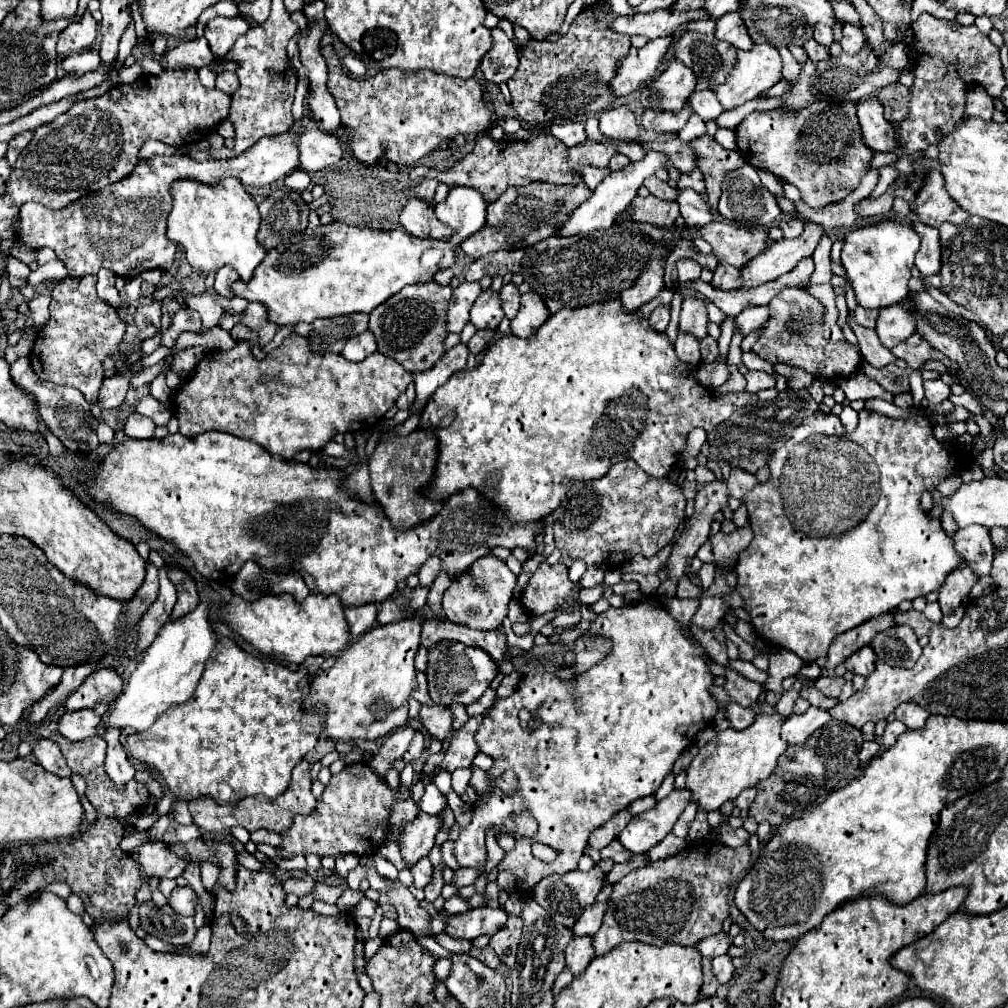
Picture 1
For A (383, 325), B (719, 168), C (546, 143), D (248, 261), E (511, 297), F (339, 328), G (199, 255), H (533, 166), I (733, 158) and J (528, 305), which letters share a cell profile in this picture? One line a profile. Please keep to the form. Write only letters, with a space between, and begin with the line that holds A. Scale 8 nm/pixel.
A
B I
C H
D G
E
F
J

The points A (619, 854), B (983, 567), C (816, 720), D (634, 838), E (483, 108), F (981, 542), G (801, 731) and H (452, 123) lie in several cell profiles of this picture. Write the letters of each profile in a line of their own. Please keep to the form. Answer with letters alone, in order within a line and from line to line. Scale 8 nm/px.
A
B F
C G
D
E H

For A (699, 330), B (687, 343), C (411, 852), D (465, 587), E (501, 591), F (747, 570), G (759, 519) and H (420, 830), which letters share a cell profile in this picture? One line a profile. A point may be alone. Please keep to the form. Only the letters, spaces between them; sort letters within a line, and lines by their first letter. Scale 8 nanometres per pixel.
A
B
C H
D E
F G

